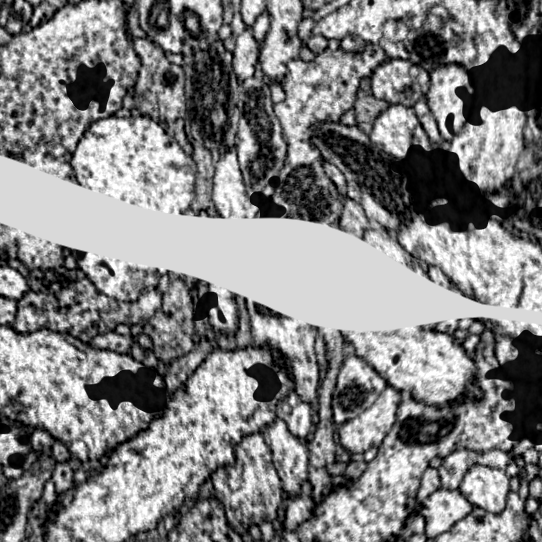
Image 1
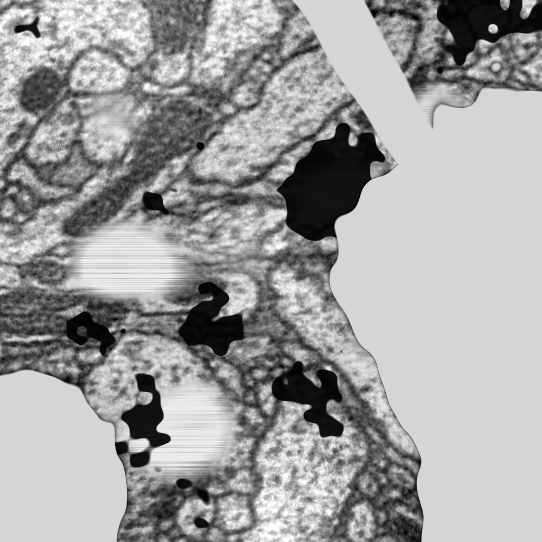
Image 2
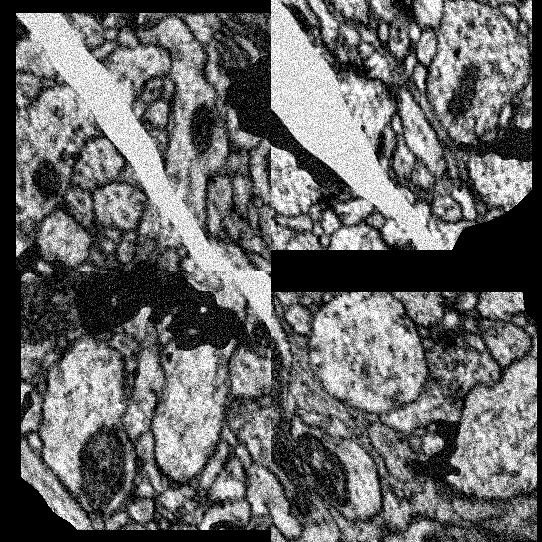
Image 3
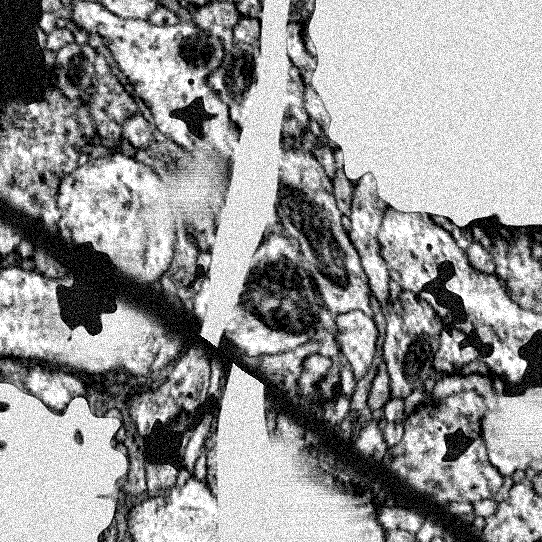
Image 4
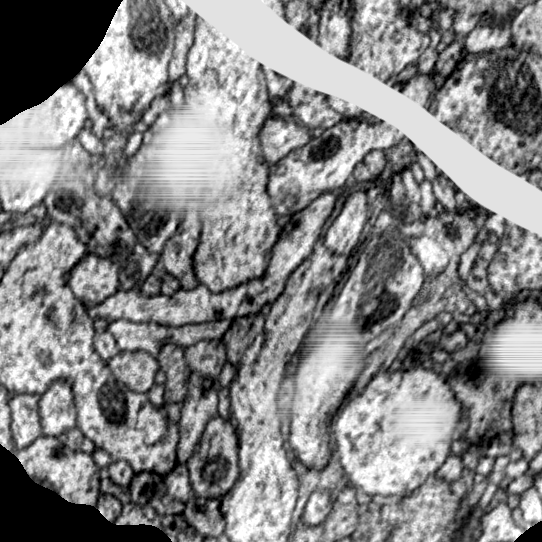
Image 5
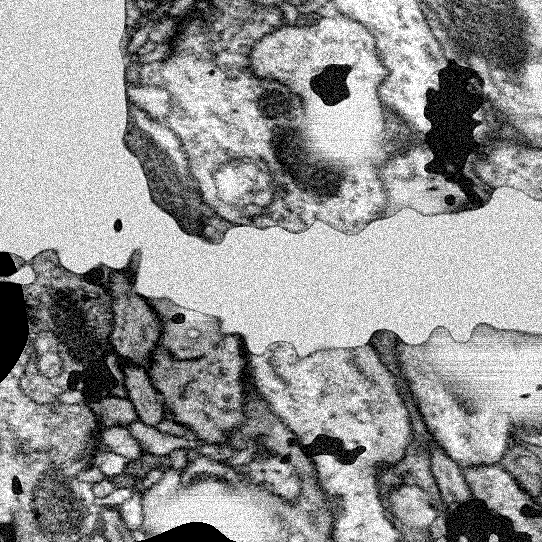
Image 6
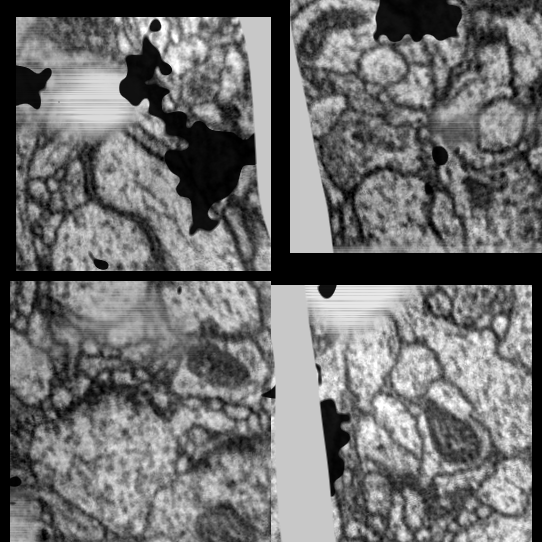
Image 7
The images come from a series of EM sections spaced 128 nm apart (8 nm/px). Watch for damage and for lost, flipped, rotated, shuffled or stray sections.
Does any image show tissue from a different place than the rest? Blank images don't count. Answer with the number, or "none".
6

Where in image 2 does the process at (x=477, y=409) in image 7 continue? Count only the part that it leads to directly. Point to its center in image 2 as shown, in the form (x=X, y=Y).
(x=302, y=93)

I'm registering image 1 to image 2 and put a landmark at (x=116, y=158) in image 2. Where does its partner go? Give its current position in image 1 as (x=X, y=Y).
(x=375, y=143)

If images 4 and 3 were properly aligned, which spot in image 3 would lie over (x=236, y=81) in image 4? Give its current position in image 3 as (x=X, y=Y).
(x=236, y=46)

